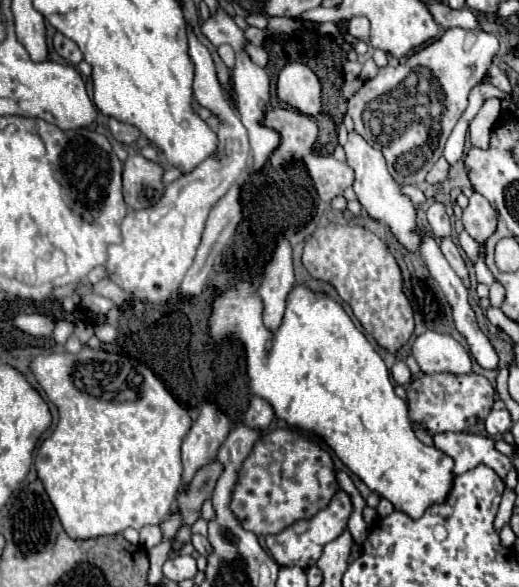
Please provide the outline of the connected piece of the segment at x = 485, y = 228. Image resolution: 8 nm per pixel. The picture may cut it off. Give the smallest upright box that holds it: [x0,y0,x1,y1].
[462,192,498,244]

